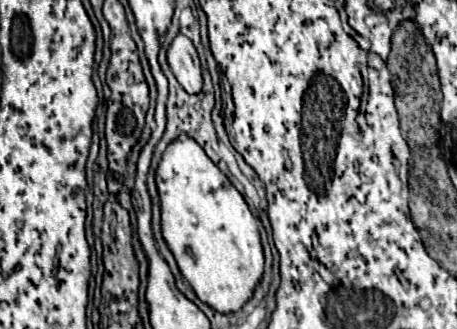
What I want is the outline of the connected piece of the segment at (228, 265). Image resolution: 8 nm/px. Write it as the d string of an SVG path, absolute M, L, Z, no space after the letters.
M178 139L168 145L162 155L156 185L162 205L162 235L176 257L180 273L190 281L196 297L218 313L234 313L244 307L254 295L264 273L264 253L260 243L258 219L250 213L244 197L228 181L228 177L210 161L202 147L190 139Z

